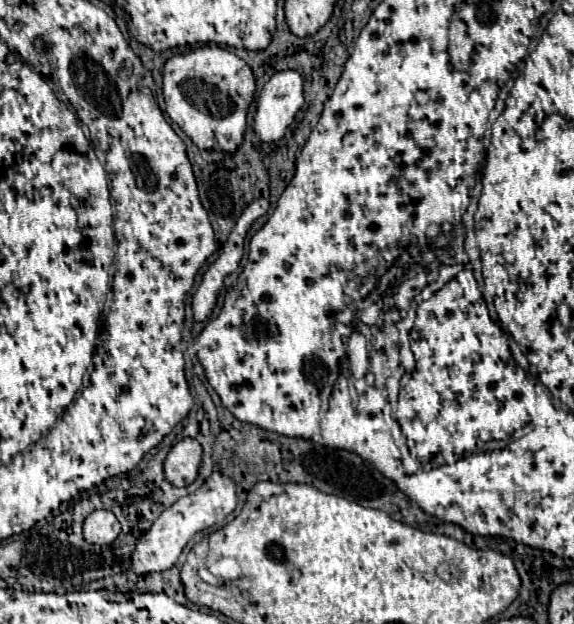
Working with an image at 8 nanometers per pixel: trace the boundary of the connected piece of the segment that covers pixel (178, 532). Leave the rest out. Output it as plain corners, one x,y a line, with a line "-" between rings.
213,471
211,477
193,493
181,497
179,501
175,501
171,507
167,507
157,519
155,523
137,539
135,543
135,551
131,555
131,571
133,573
153,573
153,571
165,571
171,569
175,565
175,561
179,559
183,547
187,545
187,541
197,533
203,531
219,521
223,521
237,505
237,495
235,495
235,483
225,477
219,471

